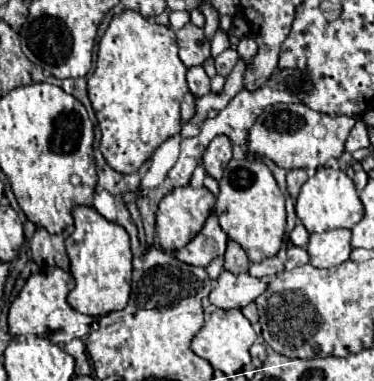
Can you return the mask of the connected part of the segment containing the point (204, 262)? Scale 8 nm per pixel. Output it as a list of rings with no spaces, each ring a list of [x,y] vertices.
[[[211,213],[205,227],[195,235],[195,239],[191,239],[183,249],[177,249],[175,255],[179,261],[187,265],[207,267],[215,257],[225,253],[227,241],[229,241],[227,233],[223,233],[215,213]]]

